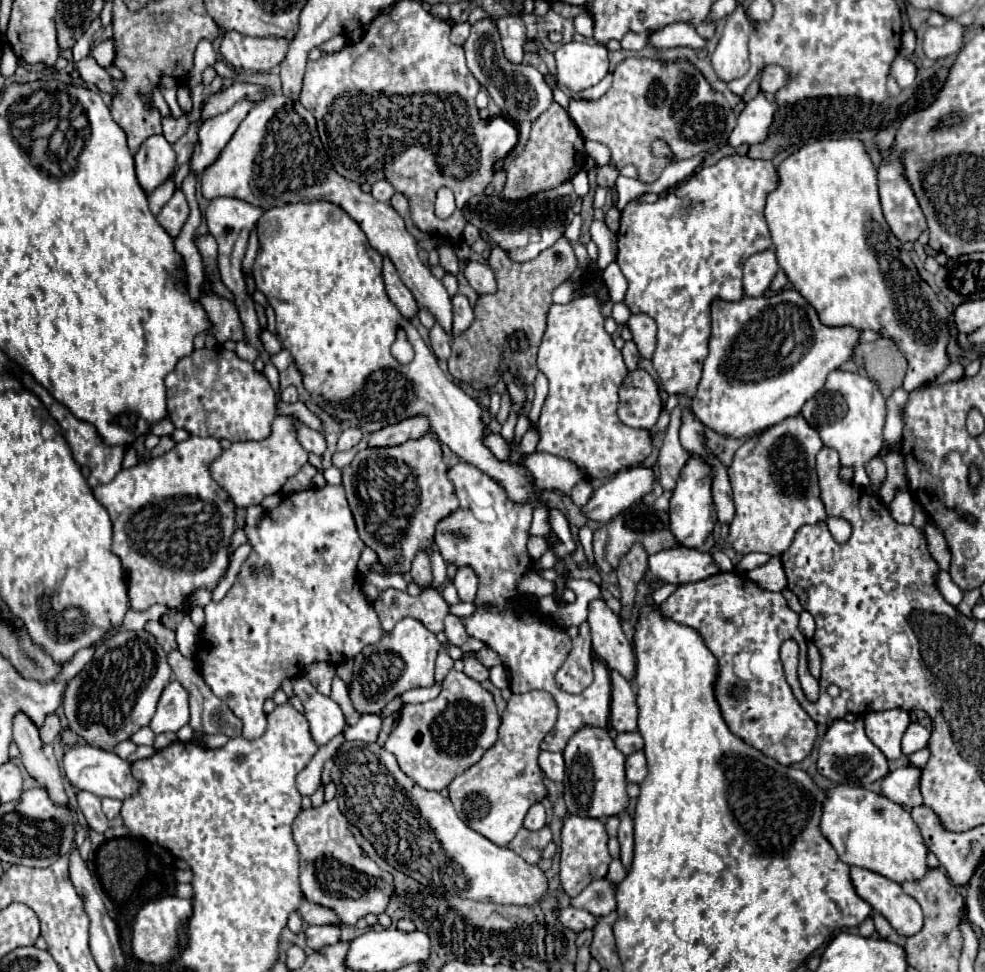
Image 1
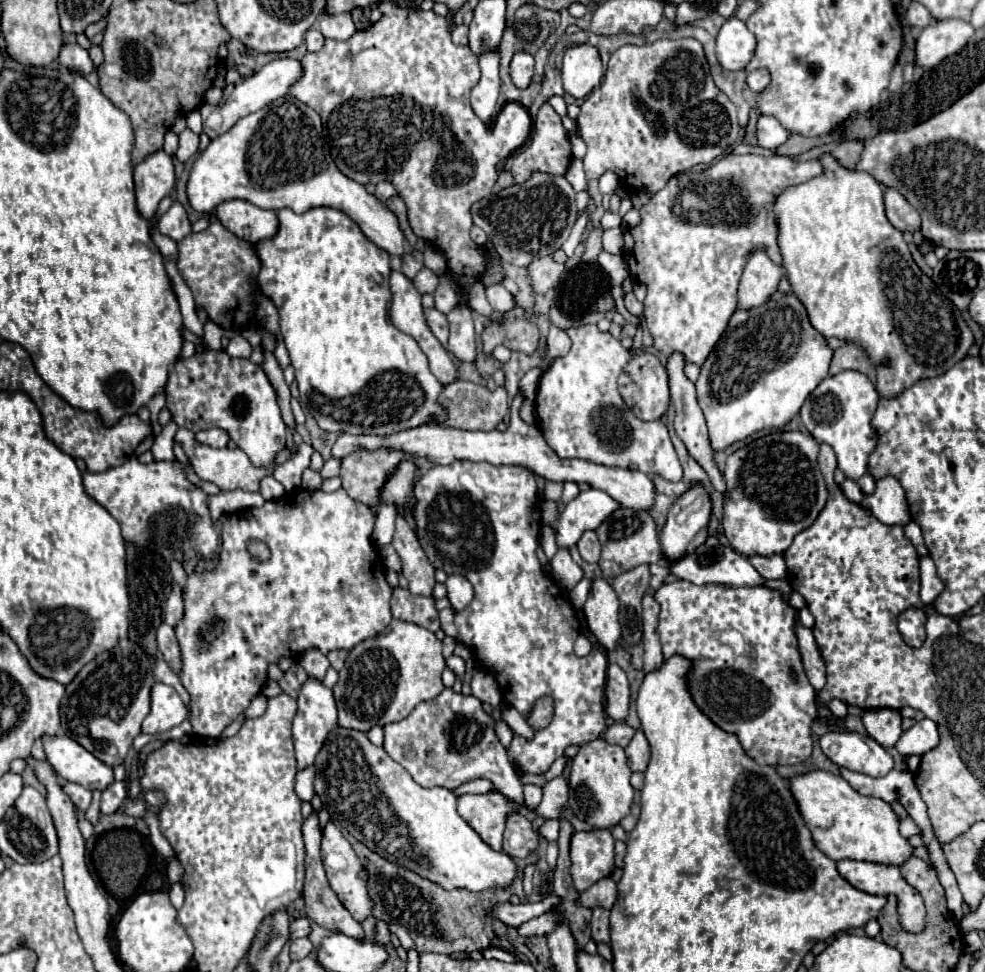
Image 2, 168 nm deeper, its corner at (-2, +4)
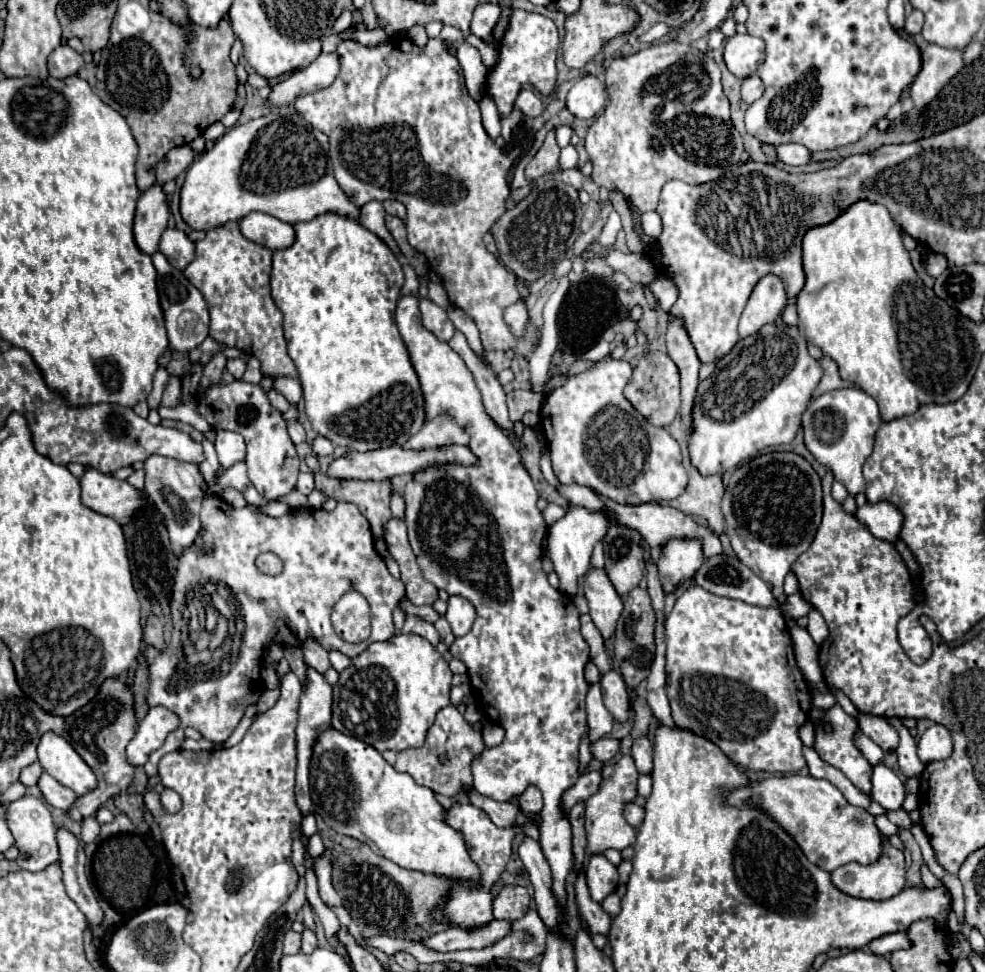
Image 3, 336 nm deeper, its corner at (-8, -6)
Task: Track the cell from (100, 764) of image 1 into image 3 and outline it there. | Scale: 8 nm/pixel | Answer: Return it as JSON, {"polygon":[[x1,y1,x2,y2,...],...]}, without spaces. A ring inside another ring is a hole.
{"polygon":[[45,733,37,745,37,761,61,785,77,795,95,789,95,775,91,767,77,755,77,751,57,733]]}

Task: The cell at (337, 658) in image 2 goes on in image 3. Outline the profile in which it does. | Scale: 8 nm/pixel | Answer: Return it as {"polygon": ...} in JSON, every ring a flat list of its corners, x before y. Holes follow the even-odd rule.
{"polygon":[[331,651,331,653,329,653,329,661,331,661,331,667,333,667,335,671,343,671,343,669,347,669,347,665,351,663,351,659,349,659,347,655,339,653,339,651]]}

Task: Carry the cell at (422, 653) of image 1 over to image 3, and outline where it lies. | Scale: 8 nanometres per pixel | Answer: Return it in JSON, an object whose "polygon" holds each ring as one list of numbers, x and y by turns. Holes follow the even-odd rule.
{"polygon":[[397,633,383,643,371,643,359,657,351,659,351,665,339,673,339,681,333,685,331,725,343,735,365,741,379,753,387,749,397,753,403,749,421,747,435,721,437,711,449,705,451,677,453,673,449,669,449,663,441,657,441,653,437,653,433,645,427,645,427,641,423,641,419,635]]}

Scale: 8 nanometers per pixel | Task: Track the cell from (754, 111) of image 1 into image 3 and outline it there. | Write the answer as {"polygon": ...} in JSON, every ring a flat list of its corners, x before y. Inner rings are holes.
{"polygon":[[797,143,779,145,777,155,783,163,789,163,789,165,807,165,811,161,811,151,803,145,797,145]]}

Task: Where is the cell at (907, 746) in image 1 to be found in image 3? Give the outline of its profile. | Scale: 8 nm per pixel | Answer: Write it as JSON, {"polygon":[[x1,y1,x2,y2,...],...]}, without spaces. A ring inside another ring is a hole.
{"polygon":[[933,725,929,727,917,745,917,753,921,763,931,763,931,761,941,761,951,757,953,753,953,741,951,741,951,731,943,725]]}

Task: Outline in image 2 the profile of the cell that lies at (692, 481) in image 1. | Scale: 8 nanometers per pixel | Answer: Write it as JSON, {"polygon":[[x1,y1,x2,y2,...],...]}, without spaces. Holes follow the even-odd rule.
{"polygon":[[693,483,669,509,667,523,661,529,661,547,665,547,667,559,679,559,689,551,695,551,707,539,707,525,711,519,711,495,701,483]]}

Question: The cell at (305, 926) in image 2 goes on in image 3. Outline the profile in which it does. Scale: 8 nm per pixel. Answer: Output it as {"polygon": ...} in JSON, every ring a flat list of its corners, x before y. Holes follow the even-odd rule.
{"polygon":[[287,931,283,937,283,953,293,955,299,953,299,949,301,949,301,935,295,931]]}

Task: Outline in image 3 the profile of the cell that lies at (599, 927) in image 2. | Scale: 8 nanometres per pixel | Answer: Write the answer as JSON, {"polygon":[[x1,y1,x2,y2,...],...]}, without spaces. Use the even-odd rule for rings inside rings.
{"polygon":[[575,871,573,873,573,885,577,891,577,905,579,905,579,913,581,919,587,923,591,933,601,933,607,935,609,933,609,925,611,925,611,917,601,909,601,905,597,901,593,901,587,893,587,883,585,883,585,871]]}

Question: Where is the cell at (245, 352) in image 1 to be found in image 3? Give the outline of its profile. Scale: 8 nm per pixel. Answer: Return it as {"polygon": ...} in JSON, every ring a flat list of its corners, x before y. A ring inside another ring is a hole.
{"polygon":[[229,359,227,365,225,365,225,369,227,369,235,379,241,379,243,371,247,369,247,365,245,365,245,361,241,361,241,359]]}

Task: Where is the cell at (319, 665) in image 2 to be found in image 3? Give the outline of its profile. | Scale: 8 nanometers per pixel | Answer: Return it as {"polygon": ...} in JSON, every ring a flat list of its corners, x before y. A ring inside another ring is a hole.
{"polygon":[[313,637,305,639,303,645,301,645,301,649,303,649,303,655,305,655,305,663,309,667,317,669,319,673,325,673,331,667,329,657,327,657,327,651]]}

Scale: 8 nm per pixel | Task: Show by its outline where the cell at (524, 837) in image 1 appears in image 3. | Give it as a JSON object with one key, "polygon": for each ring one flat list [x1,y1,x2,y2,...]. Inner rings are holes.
{"polygon":[[469,785,465,787,465,793,469,797,469,803,475,805,475,807,479,807,479,809,483,809,491,817,491,821,495,825,499,825,499,827,513,827,515,825,515,817,519,813,519,807,517,805,513,805,513,803,499,803,499,801,491,799,491,797,479,795]]}

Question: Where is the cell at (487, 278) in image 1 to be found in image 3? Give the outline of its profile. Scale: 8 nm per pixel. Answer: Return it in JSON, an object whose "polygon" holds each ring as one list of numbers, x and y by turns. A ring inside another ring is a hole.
{"polygon":[[523,301,511,305,505,309,505,323,509,325,511,333,519,339,525,337,527,333,527,323,529,323,529,315,527,315,527,307]]}

